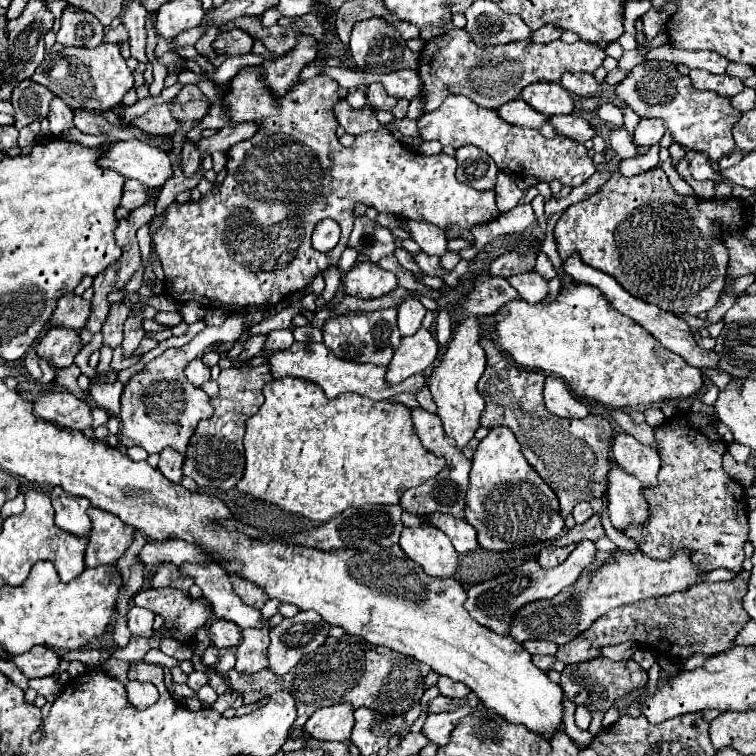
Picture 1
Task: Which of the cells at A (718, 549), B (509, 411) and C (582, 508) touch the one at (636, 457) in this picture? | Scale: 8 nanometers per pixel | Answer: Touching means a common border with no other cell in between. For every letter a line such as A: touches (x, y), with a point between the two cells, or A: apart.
A: touches (658, 472)
B: touches (611, 444)
C: apart

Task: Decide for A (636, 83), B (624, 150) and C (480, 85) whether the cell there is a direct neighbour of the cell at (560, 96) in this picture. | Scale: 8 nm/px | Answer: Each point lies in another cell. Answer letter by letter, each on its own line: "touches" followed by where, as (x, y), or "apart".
A: apart
B: apart
C: touches (538, 81)

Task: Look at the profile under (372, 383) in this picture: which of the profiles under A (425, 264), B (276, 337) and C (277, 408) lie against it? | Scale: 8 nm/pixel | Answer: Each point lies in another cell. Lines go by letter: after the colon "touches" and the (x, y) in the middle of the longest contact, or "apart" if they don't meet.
A: apart
B: touches (280, 349)
C: touches (326, 394)

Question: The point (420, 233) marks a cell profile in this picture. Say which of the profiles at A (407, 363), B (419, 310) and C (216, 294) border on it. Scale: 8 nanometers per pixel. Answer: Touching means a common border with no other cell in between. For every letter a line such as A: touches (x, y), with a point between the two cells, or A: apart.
A: apart
B: apart
C: touches (430, 223)

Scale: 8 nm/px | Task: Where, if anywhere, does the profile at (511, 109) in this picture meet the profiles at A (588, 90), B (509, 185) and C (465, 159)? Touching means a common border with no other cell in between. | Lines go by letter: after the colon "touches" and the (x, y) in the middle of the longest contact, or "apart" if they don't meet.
A: apart
B: apart
C: apart

